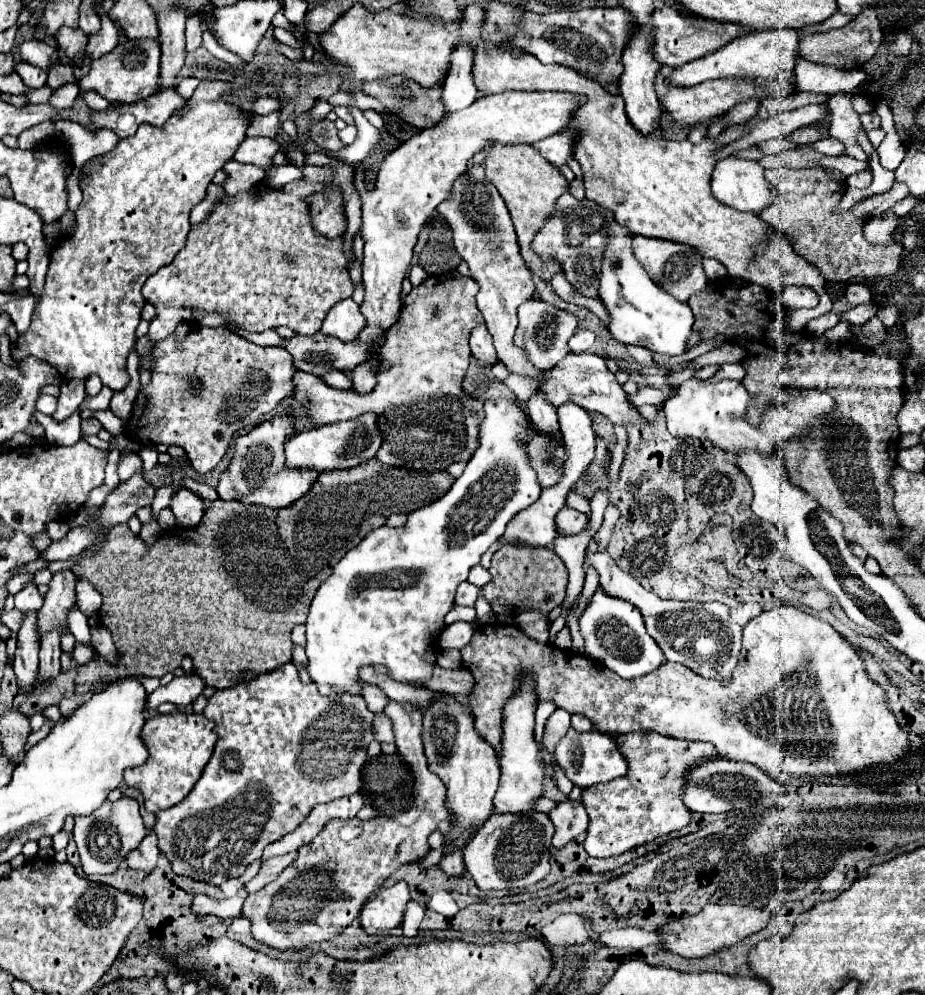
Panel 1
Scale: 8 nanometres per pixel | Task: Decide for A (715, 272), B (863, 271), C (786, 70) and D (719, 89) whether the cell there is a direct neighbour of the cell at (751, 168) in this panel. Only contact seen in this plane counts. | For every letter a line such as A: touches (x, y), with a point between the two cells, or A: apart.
A: apart
B: touches (773, 187)
C: apart
D: apart

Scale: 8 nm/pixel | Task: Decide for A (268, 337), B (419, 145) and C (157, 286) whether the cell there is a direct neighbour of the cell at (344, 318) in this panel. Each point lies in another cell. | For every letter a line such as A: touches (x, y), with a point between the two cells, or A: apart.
A: apart
B: touches (365, 320)
C: touches (330, 309)

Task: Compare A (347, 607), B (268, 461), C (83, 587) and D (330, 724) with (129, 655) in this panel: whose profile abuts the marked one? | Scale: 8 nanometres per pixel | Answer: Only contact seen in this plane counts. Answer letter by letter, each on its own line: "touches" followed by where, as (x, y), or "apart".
A: touches (335, 565)
B: touches (270, 507)
C: touches (94, 588)
D: touches (276, 668)

